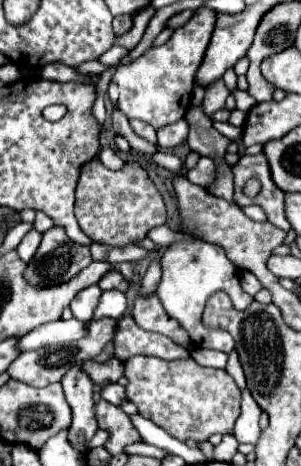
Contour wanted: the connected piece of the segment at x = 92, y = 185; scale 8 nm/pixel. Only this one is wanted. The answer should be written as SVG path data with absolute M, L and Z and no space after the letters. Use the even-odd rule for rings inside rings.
M91 159L81 167L81 179L77 185L75 215L91 241L109 245L137 243L147 235L151 227L165 223L165 203L151 183L145 169L137 163L127 163L123 169L107 169L101 161Z

